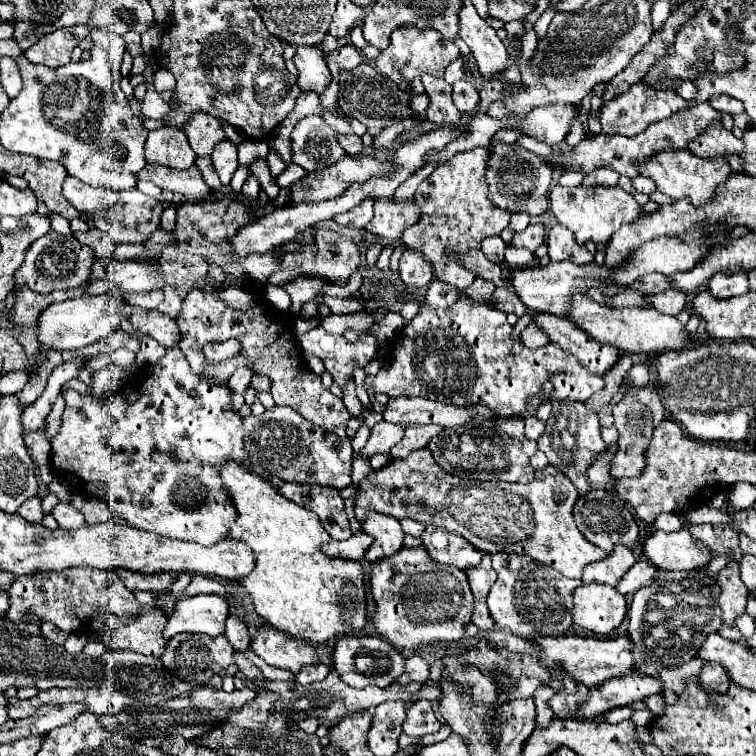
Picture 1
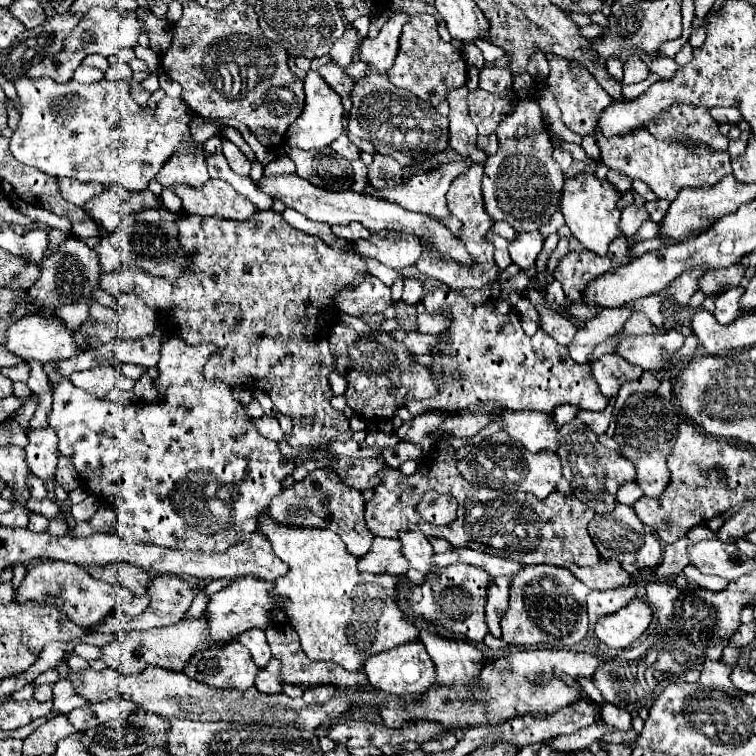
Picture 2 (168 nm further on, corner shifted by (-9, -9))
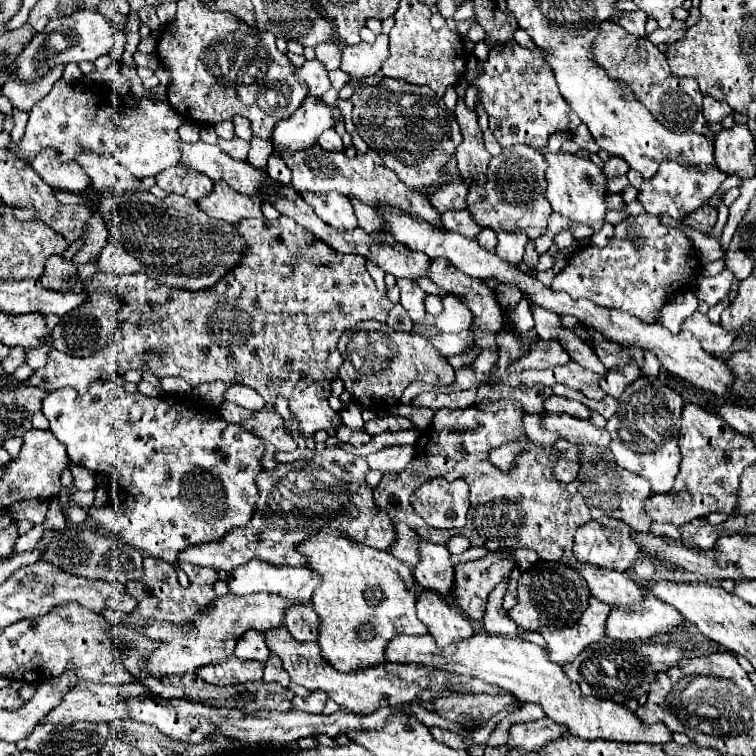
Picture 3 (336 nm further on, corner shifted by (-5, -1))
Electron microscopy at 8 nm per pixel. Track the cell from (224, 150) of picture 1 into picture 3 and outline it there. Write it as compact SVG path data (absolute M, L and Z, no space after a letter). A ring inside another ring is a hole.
M220 140L220 146L230 154L230 156L234 156L234 158L246 158L246 152L248 152L248 142L244 142L244 140L232 140L232 142L228 142L228 140Z

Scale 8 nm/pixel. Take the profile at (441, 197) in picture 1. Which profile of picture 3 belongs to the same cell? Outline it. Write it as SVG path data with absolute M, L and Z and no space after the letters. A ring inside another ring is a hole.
M452 180L448 184L442 184L436 192L432 192L430 202L438 212L466 208L466 190L468 190L466 180Z

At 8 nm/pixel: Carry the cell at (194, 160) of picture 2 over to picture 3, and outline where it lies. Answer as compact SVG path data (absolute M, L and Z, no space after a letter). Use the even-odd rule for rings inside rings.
M180 164L162 170L156 176L156 184L168 192L186 196L190 200L198 200L198 198L210 194L210 190L212 190L212 180L206 178L206 174L184 168Z

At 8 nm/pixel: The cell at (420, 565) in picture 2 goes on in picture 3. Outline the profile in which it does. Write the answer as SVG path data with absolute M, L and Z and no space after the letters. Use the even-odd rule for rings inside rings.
M422 540L418 546L420 562L414 568L414 578L426 590L448 594L454 578L454 564L450 562L450 552L446 546Z

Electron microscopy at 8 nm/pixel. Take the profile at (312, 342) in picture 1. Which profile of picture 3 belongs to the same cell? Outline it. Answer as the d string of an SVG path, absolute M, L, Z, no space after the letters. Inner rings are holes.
M358 322L356 326L360 326L360 358L350 358L348 356L348 348L342 348L342 368L340 368L340 378L344 380L346 392L358 402L358 406L362 408L370 408L370 410L380 410L380 412L390 412L396 404L400 404L400 396L402 392L412 384L412 382L426 382L430 386L450 386L454 382L454 368L446 362L446 358L442 354L438 354L438 350L418 332L394 332L390 330L386 324L380 322Z

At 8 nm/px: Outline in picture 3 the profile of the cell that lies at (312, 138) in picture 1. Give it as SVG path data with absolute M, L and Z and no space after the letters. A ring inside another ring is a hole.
M314 146L310 150L302 150L294 154L290 150L284 150L282 160L292 170L292 186L298 192L340 192L340 194L360 194L362 192L362 202L366 202L368 206L388 204L402 212L414 214L416 218L442 226L428 196L404 186L402 180L390 168L384 166L382 158L375 150L369 149L366 153L354 158L346 158L344 152L328 152L320 146Z

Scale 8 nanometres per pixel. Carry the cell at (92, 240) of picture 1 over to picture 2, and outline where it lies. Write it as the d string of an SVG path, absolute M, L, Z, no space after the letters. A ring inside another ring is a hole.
M152 208L152 210L142 210L138 214L126 214L118 230L104 236L102 242L94 248L94 252L100 258L102 270L114 272L122 264L132 264L148 274L162 276L168 282L176 282L176 278L190 266L190 260L178 242L176 220L180 216L182 216L180 212L170 212L166 208Z

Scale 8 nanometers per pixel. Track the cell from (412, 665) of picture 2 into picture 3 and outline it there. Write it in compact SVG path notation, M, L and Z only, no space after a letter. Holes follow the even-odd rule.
M478 632L474 634L474 638L470 638L470 642L460 642L460 646L438 650L430 634L394 636L386 644L386 662L416 664L432 670L450 670L454 674L466 674L488 684L496 684L500 688L510 690L520 702L540 704L546 716L550 716L558 724L564 724L572 736L648 744L664 744L672 740L672 734L666 726L642 724L640 718L636 718L636 714L632 714L624 704L616 704L612 700L602 700L596 696L582 696L578 684L564 674L560 664L550 660L546 650L520 638L500 638L490 636L486 632Z

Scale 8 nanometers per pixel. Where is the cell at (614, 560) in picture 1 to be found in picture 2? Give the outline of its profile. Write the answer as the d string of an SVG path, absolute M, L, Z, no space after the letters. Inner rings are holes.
M630 586L626 590L592 590L588 596L588 616L590 616L590 636L594 636L594 622L598 622L598 618L608 616L618 612L622 606L626 606L632 598L636 596L636 588Z

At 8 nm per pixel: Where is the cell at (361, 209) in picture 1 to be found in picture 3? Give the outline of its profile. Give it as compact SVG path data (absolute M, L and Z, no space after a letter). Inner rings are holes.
M304 192L302 198L314 208L314 212L328 226L332 226L336 230L354 230L358 226L350 198L346 198L338 192L328 192L328 194Z

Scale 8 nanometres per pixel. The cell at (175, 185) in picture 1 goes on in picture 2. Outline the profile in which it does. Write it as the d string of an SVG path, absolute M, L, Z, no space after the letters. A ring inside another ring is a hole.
M208 180L202 188L192 186L172 186L172 190L182 200L186 214L198 216L218 216L228 220L246 220L258 208L244 196L240 196L228 182L224 180Z

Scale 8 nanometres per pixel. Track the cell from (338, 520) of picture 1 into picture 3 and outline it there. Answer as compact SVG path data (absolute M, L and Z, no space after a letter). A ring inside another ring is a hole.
M328 446L308 462L298 460L294 464L280 464L276 470L264 470L262 476L258 476L260 502L248 526L230 530L230 534L218 542L186 548L178 554L176 564L190 562L230 572L240 564L260 558L276 568L304 566L306 558L294 550L294 542L302 542L302 538L310 538L310 534L316 534L326 526L334 526L354 542L388 550L394 542L394 528L388 516L376 510L372 488L368 488L364 480L366 474L368 466L364 460L342 452L338 446Z

